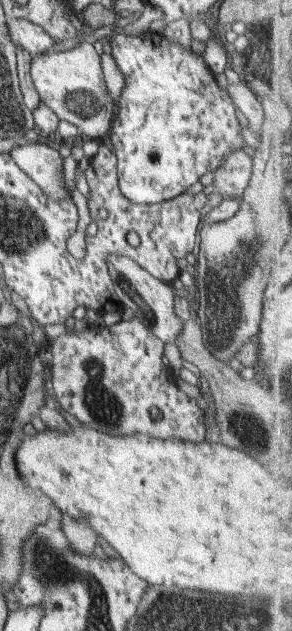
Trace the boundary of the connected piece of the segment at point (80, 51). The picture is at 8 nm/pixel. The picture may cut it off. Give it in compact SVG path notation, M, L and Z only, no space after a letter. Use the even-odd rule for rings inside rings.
M92 39L76 45L65 52L44 52L33 56L30 63L30 76L38 91L40 103L50 108L58 119L77 126L86 136L99 138L106 136L116 111L115 103L106 89L100 56Z

